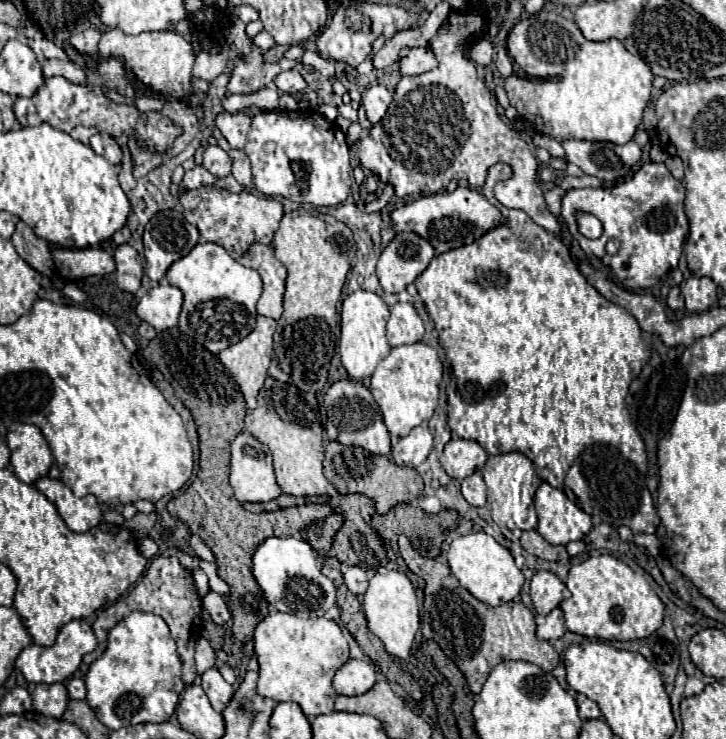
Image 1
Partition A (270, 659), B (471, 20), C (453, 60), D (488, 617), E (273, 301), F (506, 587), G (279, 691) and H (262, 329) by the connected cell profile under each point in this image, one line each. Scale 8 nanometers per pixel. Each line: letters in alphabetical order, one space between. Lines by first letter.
A G
B C
D
E
F
H

